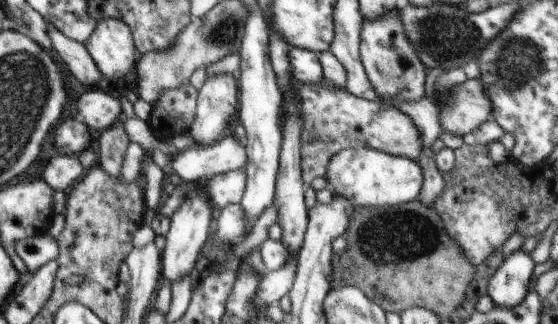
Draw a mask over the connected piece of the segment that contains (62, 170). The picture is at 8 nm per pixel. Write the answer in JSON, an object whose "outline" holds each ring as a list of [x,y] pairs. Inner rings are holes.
{"outline":[[[75,155],[54,156],[44,168],[42,179],[54,192],[65,192],[70,180],[78,177],[83,170],[83,163]]]}

